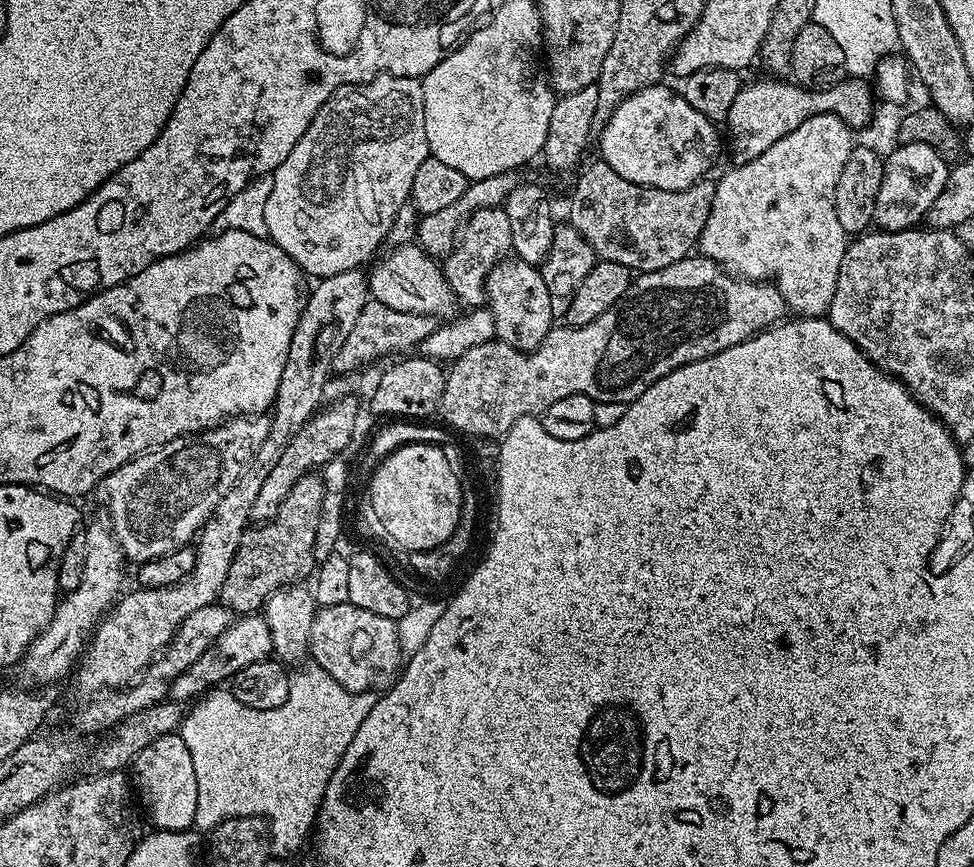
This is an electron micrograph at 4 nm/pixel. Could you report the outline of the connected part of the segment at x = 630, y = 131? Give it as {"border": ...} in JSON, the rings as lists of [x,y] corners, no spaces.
{"border":[[[661,82],[630,94],[599,129],[599,159],[635,184],[658,190],[686,190],[705,179],[720,156],[717,125],[707,120],[679,91]]]}

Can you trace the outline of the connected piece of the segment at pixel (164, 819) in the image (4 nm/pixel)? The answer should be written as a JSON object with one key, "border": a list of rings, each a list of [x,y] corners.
{"border":[[[179,734],[150,742],[142,754],[133,758],[130,780],[143,811],[162,832],[187,832],[195,825],[198,810],[198,778],[194,778],[194,758],[186,750],[186,742]]]}

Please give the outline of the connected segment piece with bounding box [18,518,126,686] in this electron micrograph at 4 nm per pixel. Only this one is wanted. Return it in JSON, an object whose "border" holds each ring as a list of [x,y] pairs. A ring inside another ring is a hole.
{"border":[[[107,519],[92,520],[83,529],[84,565],[82,578],[73,592],[67,593],[57,603],[52,620],[40,631],[36,641],[29,646],[19,661],[18,669],[29,680],[29,685],[44,686],[51,680],[67,677],[85,649],[86,641],[100,622],[102,615],[121,595],[124,584],[124,564],[126,557],[120,549],[118,538],[112,532]]]}

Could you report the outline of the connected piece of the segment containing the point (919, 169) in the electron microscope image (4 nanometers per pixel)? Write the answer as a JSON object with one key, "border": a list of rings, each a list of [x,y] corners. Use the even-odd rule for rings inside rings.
{"border":[[[922,142],[900,144],[892,153],[887,153],[882,174],[882,186],[878,186],[878,202],[874,206],[874,224],[886,232],[901,232],[915,228],[927,217],[930,206],[942,194],[948,181],[949,161],[930,150]]]}

